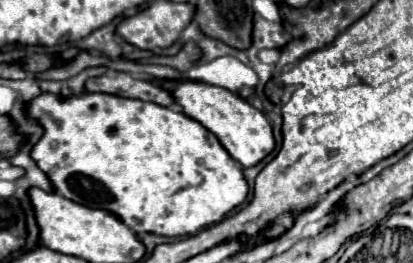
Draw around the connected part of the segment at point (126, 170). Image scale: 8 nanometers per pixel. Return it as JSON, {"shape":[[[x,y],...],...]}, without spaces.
{"shape":[[[40,93],[40,97],[34,97],[32,101],[26,103],[26,115],[30,119],[36,119],[44,129],[42,139],[30,149],[30,157],[48,175],[48,179],[54,185],[54,189],[62,197],[72,199],[72,201],[76,201],[80,205],[94,207],[94,209],[104,209],[104,211],[114,213],[136,235],[144,235],[144,233],[156,233],[156,235],[164,235],[164,237],[194,235],[200,229],[206,229],[206,227],[210,227],[214,223],[220,223],[232,209],[236,209],[240,203],[244,203],[244,199],[248,195],[248,183],[246,183],[246,179],[242,175],[242,167],[236,161],[232,161],[232,157],[220,145],[220,141],[216,139],[216,135],[212,131],[208,131],[204,125],[200,125],[198,121],[190,119],[188,115],[184,115],[180,109],[164,107],[164,105],[156,105],[156,103],[146,103],[146,101],[140,101],[140,99],[116,97],[116,95],[108,95],[108,93],[84,93],[80,97],[64,97],[64,101],[60,101],[60,97],[56,97],[54,93]]]}

